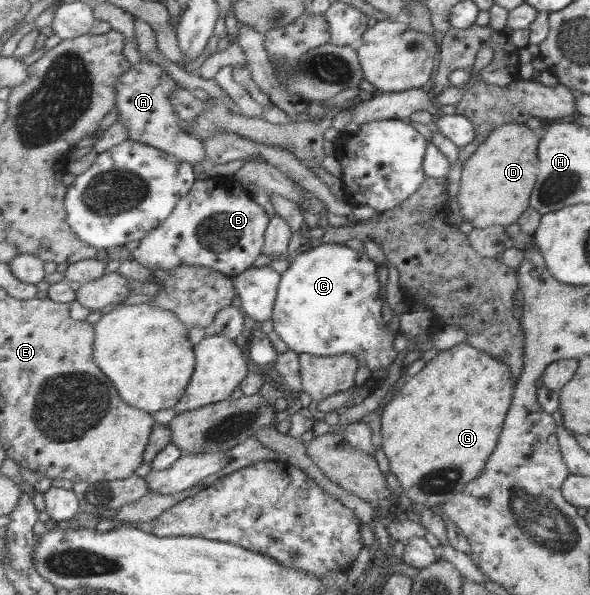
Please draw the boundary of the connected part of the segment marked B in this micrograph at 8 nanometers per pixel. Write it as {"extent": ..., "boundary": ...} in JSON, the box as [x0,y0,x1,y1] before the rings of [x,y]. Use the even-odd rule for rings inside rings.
{"extent":[133,177,271,278],"boundary":[[[234,177],[198,179],[163,226],[141,240],[133,256],[152,271],[202,266],[236,278],[264,254],[271,220],[268,210]]]}

